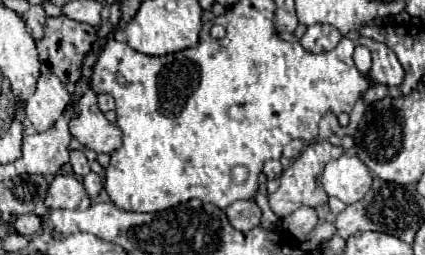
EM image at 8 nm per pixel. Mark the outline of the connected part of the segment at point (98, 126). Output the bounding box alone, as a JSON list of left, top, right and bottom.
[69,84,121,152]

